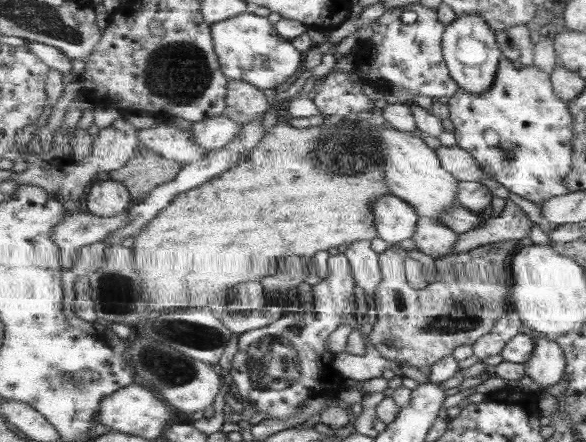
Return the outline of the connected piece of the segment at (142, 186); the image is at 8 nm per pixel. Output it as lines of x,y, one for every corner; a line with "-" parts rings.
142,151
121,170
109,174
112,180
129,188
133,203
138,203
145,200
155,187
175,180
183,166
158,154

